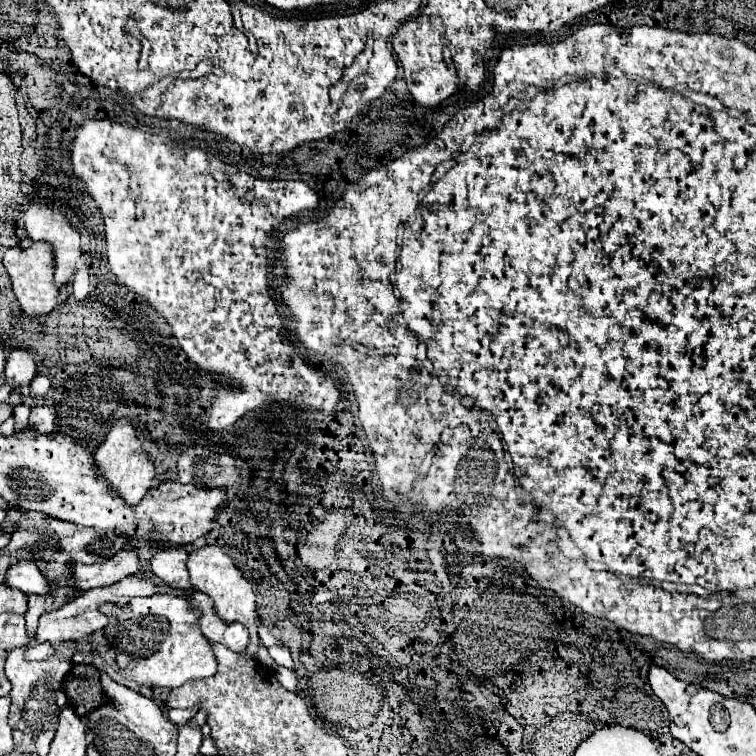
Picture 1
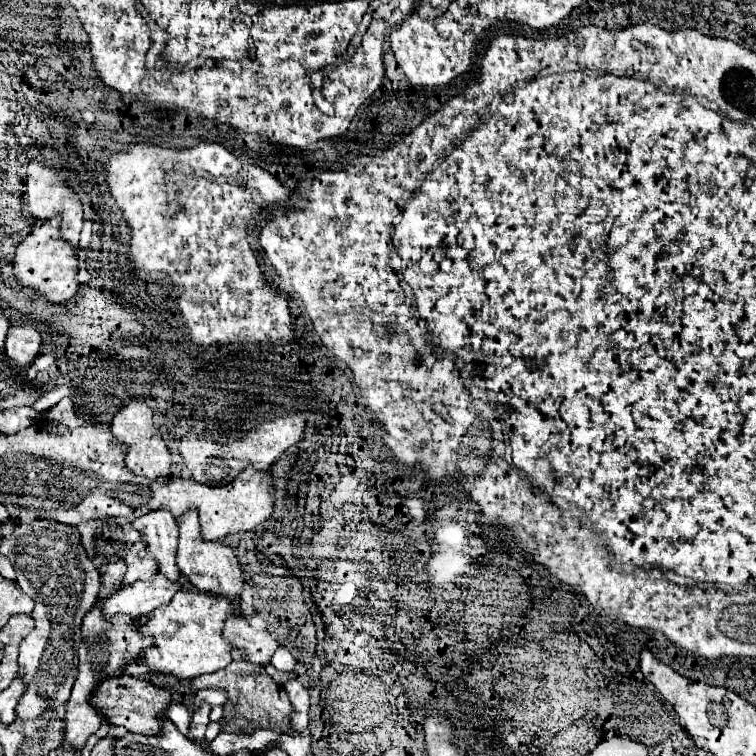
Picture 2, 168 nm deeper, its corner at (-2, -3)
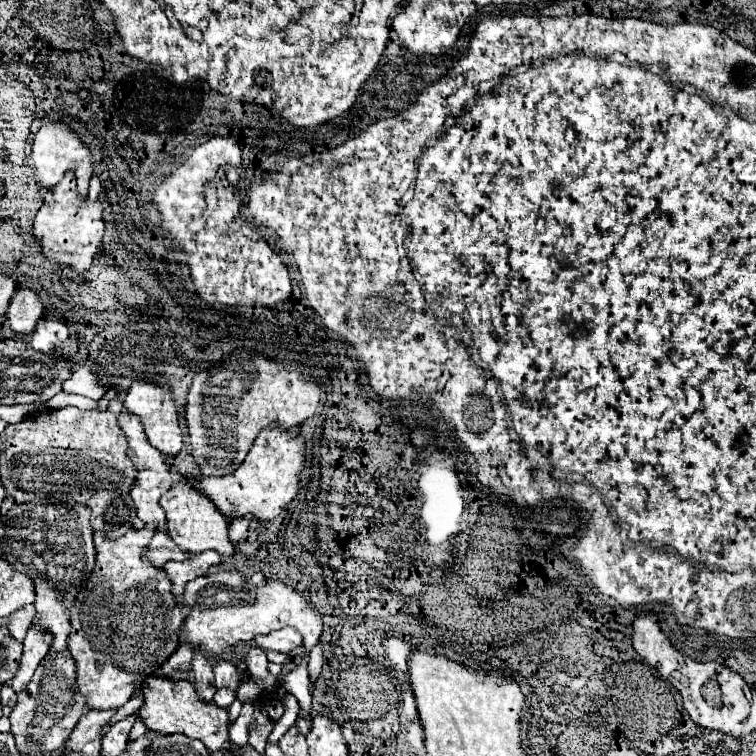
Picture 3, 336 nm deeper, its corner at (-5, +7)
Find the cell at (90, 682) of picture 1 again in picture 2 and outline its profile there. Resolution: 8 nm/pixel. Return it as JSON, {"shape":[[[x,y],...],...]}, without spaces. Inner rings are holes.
{"shape":[[[129,675],[111,677],[111,679],[103,681],[91,697],[91,705],[97,711],[101,711],[103,715],[107,715],[105,719],[111,725],[125,727],[127,731],[141,733],[141,735],[159,735],[159,731],[161,731],[159,719],[165,717],[165,711],[169,709],[171,703],[173,703],[173,699],[167,689],[155,687],[149,681],[139,681]]]}

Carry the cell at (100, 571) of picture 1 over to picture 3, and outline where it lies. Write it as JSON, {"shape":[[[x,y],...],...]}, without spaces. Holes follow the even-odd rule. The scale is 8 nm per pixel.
{"shape":[[[156,531],[150,545],[142,553],[142,561],[148,565],[154,565],[154,567],[156,565],[162,567],[166,561],[182,561],[186,557],[190,557],[190,555],[182,553],[182,549],[178,549],[178,545],[164,531]]]}

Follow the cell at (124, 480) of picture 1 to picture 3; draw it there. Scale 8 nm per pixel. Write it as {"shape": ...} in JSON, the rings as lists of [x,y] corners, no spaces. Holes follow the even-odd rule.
{"shape":[[[134,383],[126,397],[124,397],[124,409],[136,417],[140,417],[148,441],[166,457],[174,457],[182,449],[182,433],[178,427],[178,413],[172,403],[168,387],[158,387],[150,383]]]}

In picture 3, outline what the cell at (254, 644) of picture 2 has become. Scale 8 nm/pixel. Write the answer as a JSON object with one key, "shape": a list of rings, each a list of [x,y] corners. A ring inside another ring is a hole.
{"shape":[[[280,629],[280,631],[268,633],[268,635],[258,635],[258,637],[254,637],[254,641],[258,647],[262,647],[266,651],[280,651],[280,653],[288,653],[302,645],[302,637],[294,629]]]}

